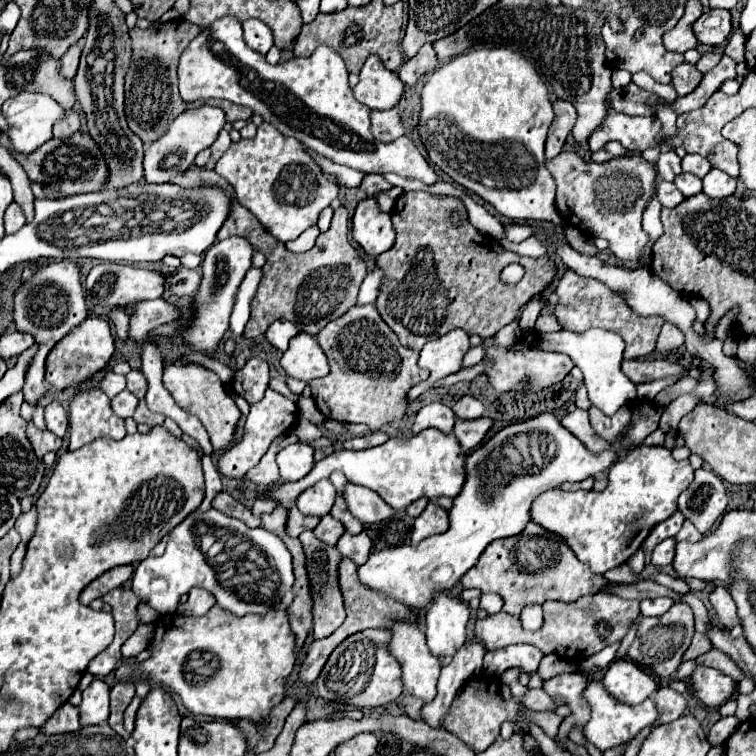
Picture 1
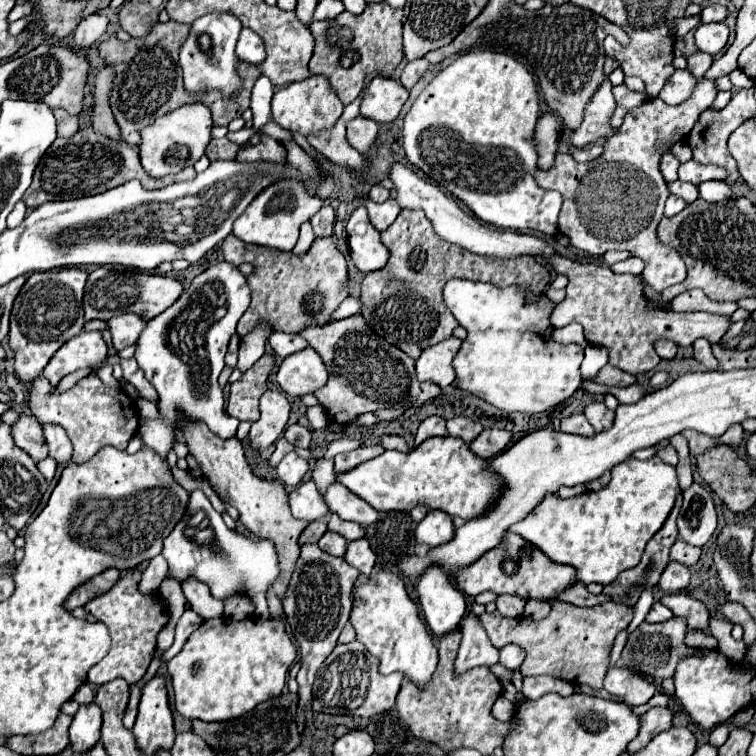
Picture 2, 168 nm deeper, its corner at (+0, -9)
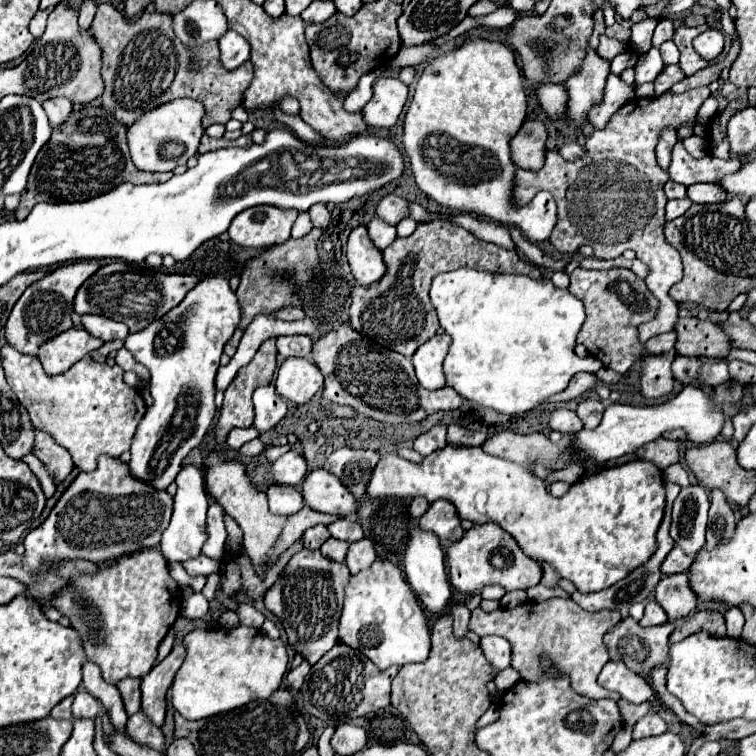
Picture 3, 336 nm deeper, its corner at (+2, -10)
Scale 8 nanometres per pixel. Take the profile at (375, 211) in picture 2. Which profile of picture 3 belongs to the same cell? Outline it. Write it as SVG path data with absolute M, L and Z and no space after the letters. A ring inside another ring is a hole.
M374 216L370 222L368 222L368 234L372 238L372 242L378 246L378 248L386 248L388 244L394 242L396 238L396 228L392 224L388 224L386 220L380 220L378 216Z

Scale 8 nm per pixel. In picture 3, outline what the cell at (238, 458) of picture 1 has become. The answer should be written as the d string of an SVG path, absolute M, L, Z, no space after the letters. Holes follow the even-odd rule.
M270 384L254 392L254 412L256 412L254 428L258 430L258 434L264 434L286 416L288 406L282 400L282 396L278 396L276 388Z

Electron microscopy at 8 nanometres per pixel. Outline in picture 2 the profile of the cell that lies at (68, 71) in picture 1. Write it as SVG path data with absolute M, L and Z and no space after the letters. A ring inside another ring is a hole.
M92 13L92 15L84 17L74 31L74 45L78 49L92 47L94 43L98 43L98 39L102 39L102 35L106 33L106 27L108 27L108 17L106 15Z

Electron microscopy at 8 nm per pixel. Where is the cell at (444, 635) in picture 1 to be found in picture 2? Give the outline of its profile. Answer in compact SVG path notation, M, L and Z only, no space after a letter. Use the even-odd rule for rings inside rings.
M434 565L424 571L416 583L416 593L432 635L442 637L460 625L466 611L466 601L444 569Z

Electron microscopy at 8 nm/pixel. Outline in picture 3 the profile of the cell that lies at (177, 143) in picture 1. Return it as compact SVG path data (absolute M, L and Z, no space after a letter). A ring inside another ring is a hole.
M182 98L170 104L162 104L162 108L154 108L154 112L136 120L134 126L128 128L128 146L136 168L146 172L168 172L180 164L186 164L188 158L198 152L198 144L204 134L202 116L202 102Z

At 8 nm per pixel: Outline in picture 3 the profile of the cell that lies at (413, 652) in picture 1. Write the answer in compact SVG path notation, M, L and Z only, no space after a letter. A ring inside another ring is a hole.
M376 560L366 572L354 574L346 586L344 610L340 616L340 642L368 656L380 670L392 664L424 662L430 654L430 630L424 610L406 584L402 570L386 560Z

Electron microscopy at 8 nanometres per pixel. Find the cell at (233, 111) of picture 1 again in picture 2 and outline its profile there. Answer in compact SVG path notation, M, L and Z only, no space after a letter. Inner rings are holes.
M168 21L168 23L156 23L152 27L152 31L148 31L148 35L140 37L140 39L130 39L130 41L118 41L114 35L102 39L96 49L100 59L114 67L114 83L112 83L112 91L110 91L110 107L116 119L116 125L122 131L122 137L130 143L130 145L138 145L140 143L140 131L152 123L154 119L186 105L186 103L204 103L208 105L214 114L212 121L214 126L227 127L228 123L236 117L242 115L244 109L248 109L250 105L250 89L252 89L252 81L256 81L260 77L260 69L256 65L248 65L240 61L240 77L244 79L244 87L240 89L240 93L236 93L232 99L224 99L224 95L220 95L220 91L212 93L204 93L204 95L188 95L188 91L184 91L184 83L180 83L180 65L178 65L178 49L184 43L184 39L188 37L188 25L176 23L176 21Z

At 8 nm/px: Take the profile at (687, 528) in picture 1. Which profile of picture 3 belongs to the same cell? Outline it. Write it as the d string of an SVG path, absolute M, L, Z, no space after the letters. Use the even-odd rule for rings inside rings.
M674 546L672 552L666 556L664 564L662 564L662 572L664 574L678 574L678 572L686 572L692 566L694 558L690 558L688 554L682 552L682 548Z

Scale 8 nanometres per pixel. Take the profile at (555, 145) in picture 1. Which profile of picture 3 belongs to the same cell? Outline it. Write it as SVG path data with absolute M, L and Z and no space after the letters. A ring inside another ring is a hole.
M526 120L518 136L510 140L512 156L518 168L540 170L546 156L546 140L548 140L546 126L540 120Z

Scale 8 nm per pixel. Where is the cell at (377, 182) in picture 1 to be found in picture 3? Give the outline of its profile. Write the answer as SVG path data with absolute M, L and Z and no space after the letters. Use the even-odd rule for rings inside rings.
M386 194L386 196L382 196L382 200L378 202L376 214L378 214L382 220L388 220L390 224L396 224L396 222L400 222L402 218L406 218L406 214L408 214L408 204L406 204L404 198L400 198L400 196L396 196L396 194Z

